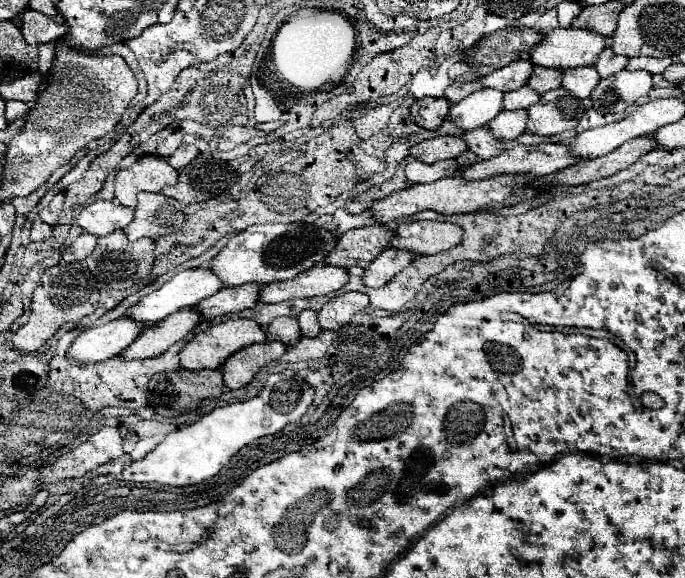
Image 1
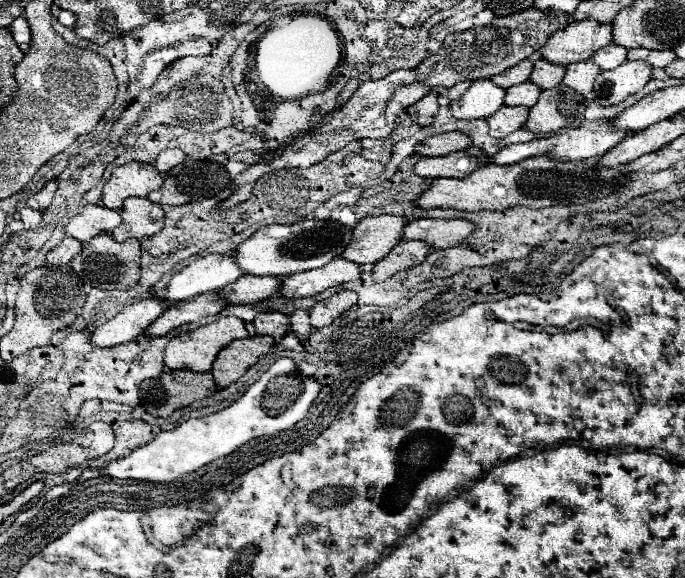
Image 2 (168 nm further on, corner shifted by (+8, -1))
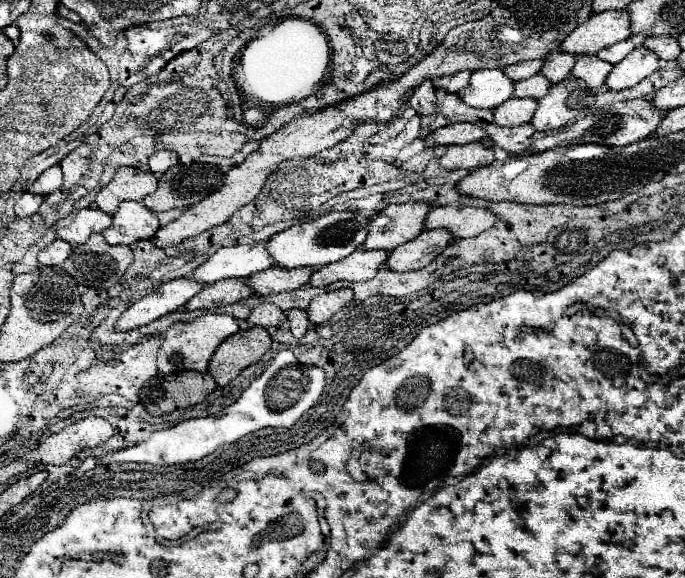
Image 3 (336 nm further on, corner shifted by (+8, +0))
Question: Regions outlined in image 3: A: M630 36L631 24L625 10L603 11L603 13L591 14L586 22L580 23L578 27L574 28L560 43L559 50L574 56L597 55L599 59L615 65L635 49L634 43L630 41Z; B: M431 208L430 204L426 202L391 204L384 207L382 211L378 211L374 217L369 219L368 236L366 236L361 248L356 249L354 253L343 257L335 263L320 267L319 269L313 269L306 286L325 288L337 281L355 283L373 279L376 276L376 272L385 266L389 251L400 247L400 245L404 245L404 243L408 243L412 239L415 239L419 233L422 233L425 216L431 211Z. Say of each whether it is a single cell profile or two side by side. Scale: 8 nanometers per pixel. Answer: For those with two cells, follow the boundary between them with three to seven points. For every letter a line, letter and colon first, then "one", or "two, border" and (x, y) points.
A: two, border (629, 38), (609, 44), (597, 54)
B: two, border (361, 248), (366, 250), (382, 249), (388, 252)

